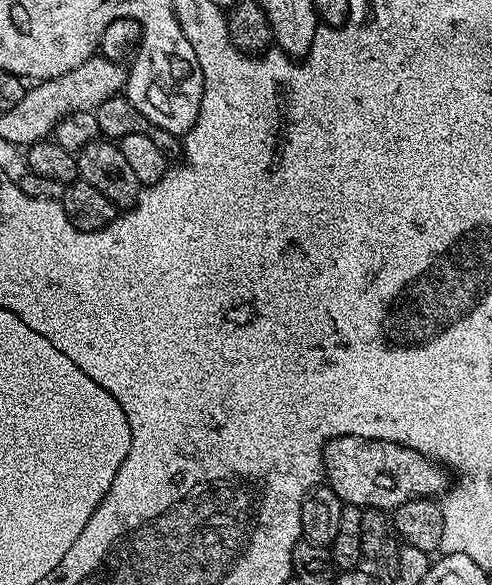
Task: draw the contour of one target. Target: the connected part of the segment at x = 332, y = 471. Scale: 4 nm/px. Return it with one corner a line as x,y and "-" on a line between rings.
334,436
328,440
323,448
323,471
325,484
336,492
337,498
344,504
356,504
361,509
394,510
407,500
438,497
449,484
448,473
443,465
430,460
426,452
406,448
397,442
370,440
360,436

